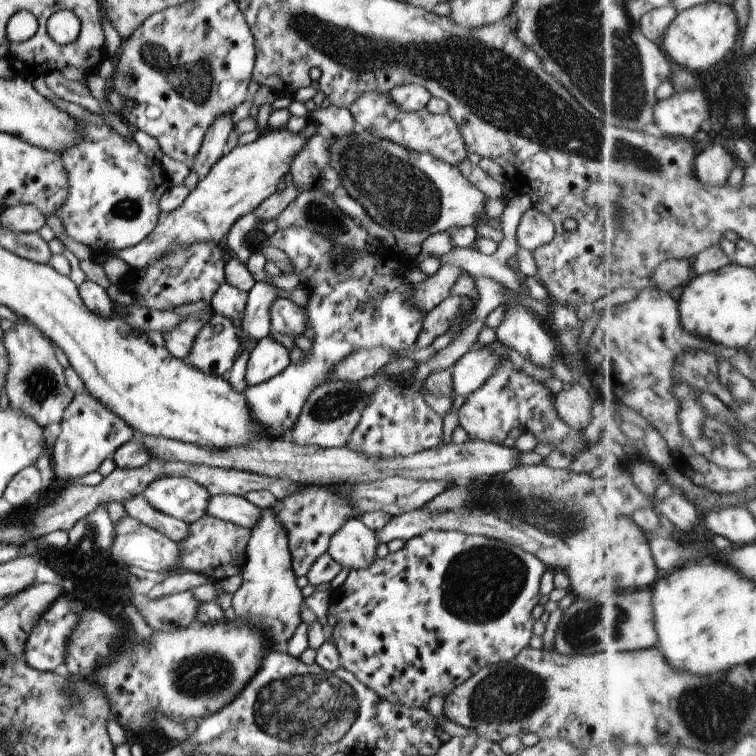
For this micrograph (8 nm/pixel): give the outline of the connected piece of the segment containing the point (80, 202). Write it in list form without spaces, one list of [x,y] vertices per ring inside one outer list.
[[[84,121],[78,122],[79,138],[68,149],[59,152],[68,173],[69,193],[64,204],[58,207],[56,215],[68,236],[86,244],[96,254],[137,245],[160,221],[162,212],[159,200],[172,184],[160,162],[142,152],[134,139],[126,140],[106,123],[104,126],[95,126]]]

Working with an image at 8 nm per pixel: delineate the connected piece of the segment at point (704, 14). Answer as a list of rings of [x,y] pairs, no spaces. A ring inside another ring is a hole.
[[[722,2],[704,3],[680,12],[665,34],[663,46],[670,58],[682,66],[704,72],[724,62],[740,38],[738,12]]]

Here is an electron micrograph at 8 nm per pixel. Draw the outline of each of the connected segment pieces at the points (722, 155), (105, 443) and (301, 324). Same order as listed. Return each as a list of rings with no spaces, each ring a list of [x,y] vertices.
[[[716,144],[699,153],[692,165],[702,182],[717,187],[728,185],[732,171],[737,167],[732,152]]]
[[[87,391],[75,395],[64,411],[63,419],[60,422],[60,434],[53,450],[49,452],[55,475],[52,482],[45,486],[43,493],[46,495],[54,494],[56,490],[64,488],[66,484],[70,484],[71,479],[74,480],[74,478],[84,476],[94,470],[98,471],[105,458],[112,458],[115,450],[134,438],[134,434],[136,434],[127,422],[110,412]]]
[[[278,297],[271,308],[271,332],[295,336],[304,335],[307,329],[307,312],[291,299]]]

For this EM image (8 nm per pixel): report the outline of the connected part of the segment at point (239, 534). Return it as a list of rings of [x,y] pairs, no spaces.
[[[208,514],[189,525],[189,529],[188,538],[176,543],[180,547],[182,572],[202,573],[216,582],[243,572],[250,530]]]

